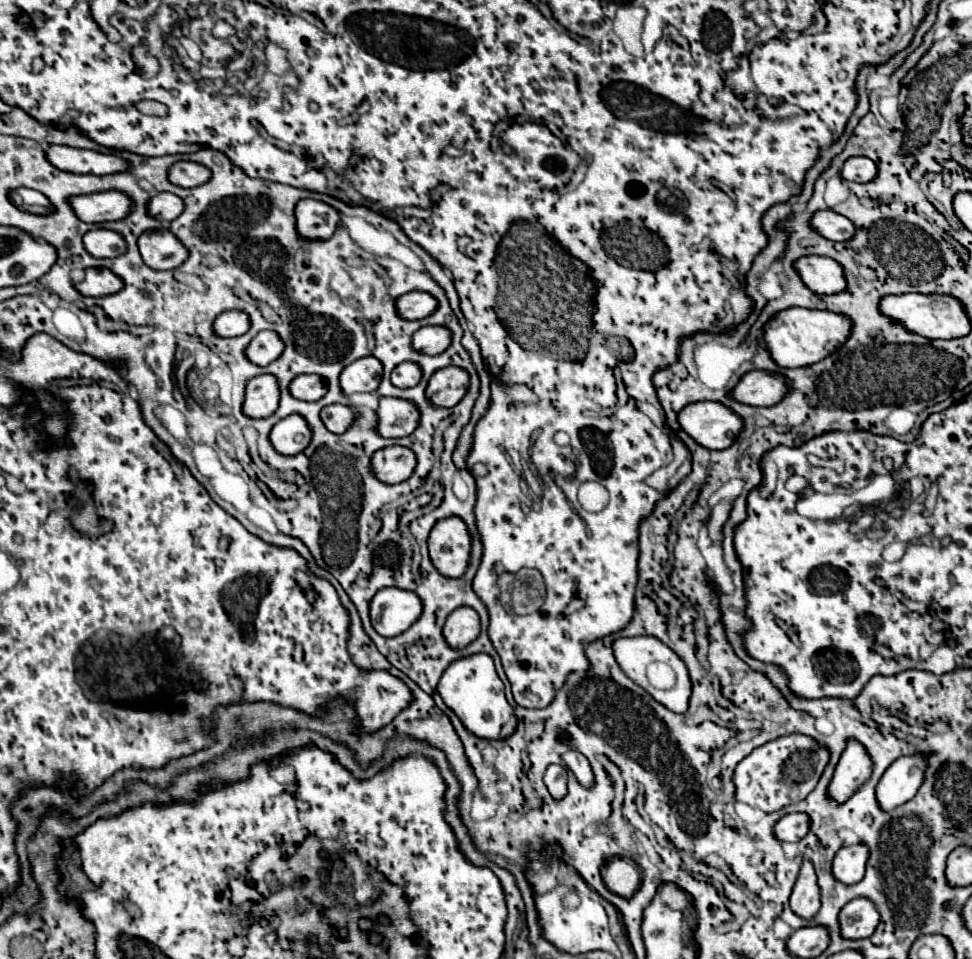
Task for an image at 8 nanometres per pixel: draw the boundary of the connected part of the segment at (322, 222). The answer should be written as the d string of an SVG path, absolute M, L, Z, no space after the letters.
M302 199L296 205L296 227L304 239L328 239L340 223L340 213L316 199Z

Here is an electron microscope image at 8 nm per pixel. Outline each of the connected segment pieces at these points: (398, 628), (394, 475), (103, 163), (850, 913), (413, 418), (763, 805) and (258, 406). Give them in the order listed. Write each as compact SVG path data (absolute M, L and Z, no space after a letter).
M386 587L380 589L370 603L370 619L374 629L384 637L404 633L422 615L422 599L414 591Z
M400 445L380 449L372 457L374 475L382 483L402 483L414 473L414 467L416 467L414 451Z
M50 145L46 149L48 161L70 173L94 173L94 175L112 175L118 171L128 171L130 165L112 153L98 153L88 149L74 149L62 145Z
M858 897L846 903L846 907L840 911L840 927L842 927L842 937L846 939L862 939L870 937L880 923L878 909L870 899Z
M380 397L378 433L382 437L406 437L418 427L420 411L406 399Z
M794 733L794 735L778 737L758 749L754 749L736 767L736 771L734 771L736 801L748 803L766 813L778 811L790 803L798 803L816 787L828 761L830 761L828 747L820 745L810 735Z
M258 375L248 381L246 385L246 401L244 401L244 413L248 417L270 417L280 403L280 391L278 391L278 379L274 375Z

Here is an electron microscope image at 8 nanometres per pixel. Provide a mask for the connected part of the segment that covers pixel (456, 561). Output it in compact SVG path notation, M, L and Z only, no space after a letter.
M460 517L440 519L428 539L430 559L434 567L444 575L458 579L470 565L470 531Z

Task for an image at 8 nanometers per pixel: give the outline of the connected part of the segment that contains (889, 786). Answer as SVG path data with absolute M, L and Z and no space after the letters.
M926 753L898 757L884 771L884 775L876 787L876 797L884 811L892 811L894 807L910 801L916 795L918 787L922 785L922 779L926 775L928 757L930 755L926 755Z

